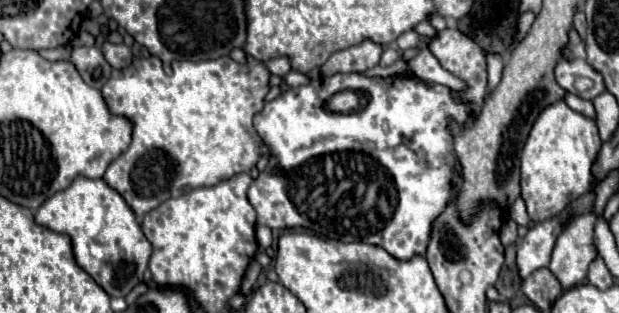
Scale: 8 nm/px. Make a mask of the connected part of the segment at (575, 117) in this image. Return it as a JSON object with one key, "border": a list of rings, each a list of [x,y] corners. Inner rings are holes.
{"border":[[[564,100],[542,110],[522,148],[520,166],[522,198],[532,222],[544,222],[558,216],[572,204],[572,200],[578,200],[594,188],[596,176],[592,168],[600,148],[602,140],[592,118],[574,112]]]}

